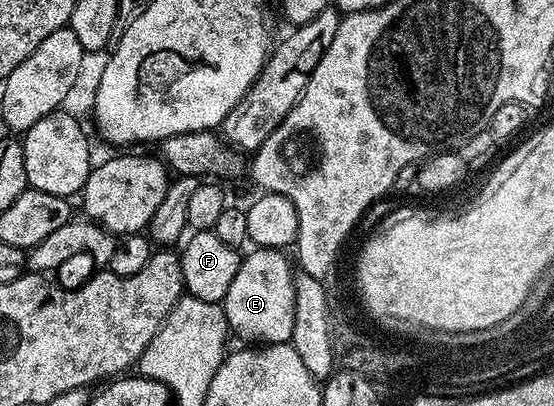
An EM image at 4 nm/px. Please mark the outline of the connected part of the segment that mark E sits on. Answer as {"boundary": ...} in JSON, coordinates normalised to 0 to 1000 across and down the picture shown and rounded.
{"boundary":[[[460,611],[455,626],[437,638],[428,660],[428,680],[421,680],[421,700],[413,700],[413,719],[399,746],[415,820],[440,833],[446,847],[518,847],[525,840],[529,818],[529,773],[532,768],[532,680],[518,648],[516,623],[511,616],[477,616]]]}

